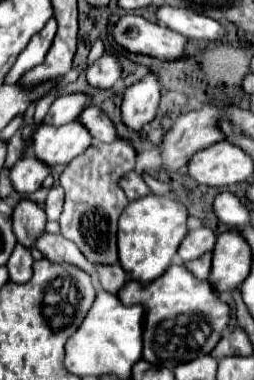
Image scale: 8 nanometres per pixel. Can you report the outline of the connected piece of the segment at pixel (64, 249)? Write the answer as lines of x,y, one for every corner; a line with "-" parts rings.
45,233
43,237
39,237
37,241
37,249
43,253
43,257
47,261
53,261
53,263
71,263
75,267
79,267
81,271
89,273
93,279
97,277
95,273
95,267
83,257
83,253
79,253
79,249
75,249
75,245
71,245
71,241
67,241
63,235
49,235

